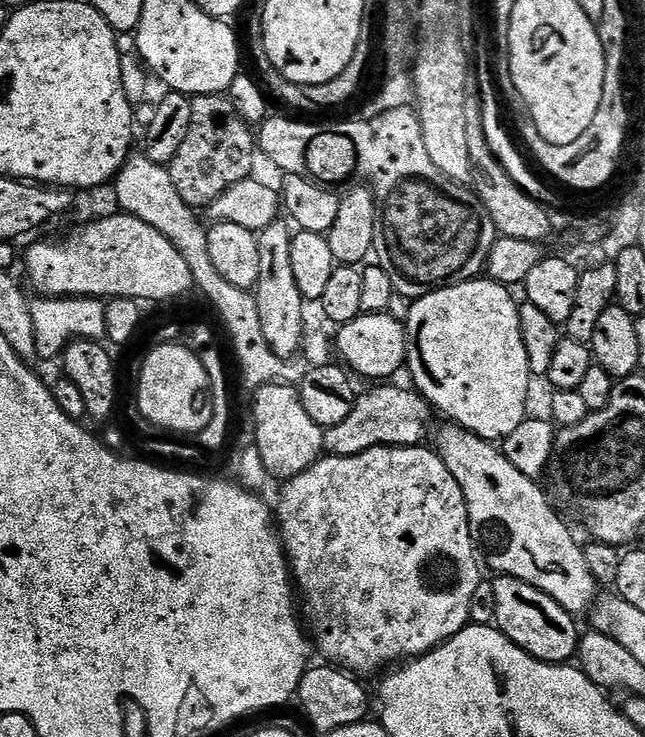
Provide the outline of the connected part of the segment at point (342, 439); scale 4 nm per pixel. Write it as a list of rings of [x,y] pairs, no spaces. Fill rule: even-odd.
[[[395,383],[372,386],[368,393],[357,395],[356,402],[345,421],[324,429],[324,451],[329,456],[353,456],[371,448],[385,446],[420,446],[425,443],[428,423],[434,417],[433,409],[419,392],[395,388]]]

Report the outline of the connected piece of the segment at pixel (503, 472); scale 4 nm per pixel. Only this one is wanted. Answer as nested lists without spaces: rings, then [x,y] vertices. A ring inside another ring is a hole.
[[[459,424],[445,425],[435,447],[450,474],[454,474],[454,482],[462,486],[470,534],[483,563],[487,567],[489,564],[493,573],[513,576],[542,590],[567,612],[587,613],[598,596],[597,582],[587,565],[583,547],[576,545],[571,530],[560,521],[561,513],[546,492],[544,497],[541,485],[522,474],[495,443],[475,436]]]

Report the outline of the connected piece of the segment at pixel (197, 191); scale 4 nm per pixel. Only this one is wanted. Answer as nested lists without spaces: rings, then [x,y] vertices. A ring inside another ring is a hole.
[[[227,95],[194,96],[191,101],[190,128],[186,130],[186,138],[167,169],[186,206],[195,210],[207,210],[219,196],[230,190],[230,186],[253,175],[252,167],[256,164],[256,156],[258,157],[258,140],[253,129],[239,116],[234,102]]]

